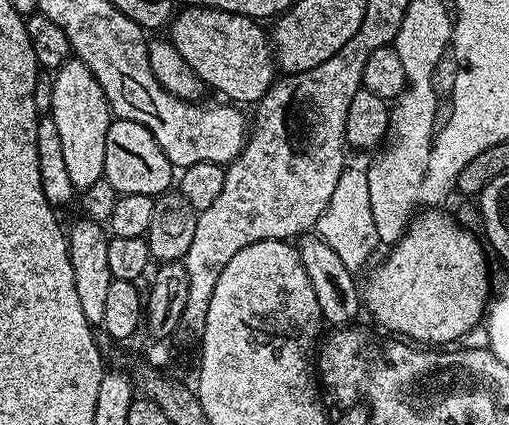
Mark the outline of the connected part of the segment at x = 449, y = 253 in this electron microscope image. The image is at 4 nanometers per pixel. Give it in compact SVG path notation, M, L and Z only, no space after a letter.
M426 208L415 213L411 217L406 235L389 247L387 254L390 255L371 272L370 283L361 291L360 298L364 303L365 313L367 310L384 329L391 330L394 333L391 335L401 336L418 344L457 343L454 342L457 338L464 337L477 322L479 325L483 321L492 298L490 266L486 263L488 250L483 239L479 235L478 238L472 231L457 226L442 208Z

